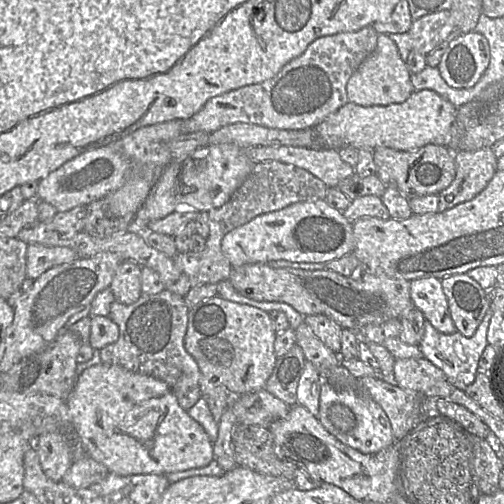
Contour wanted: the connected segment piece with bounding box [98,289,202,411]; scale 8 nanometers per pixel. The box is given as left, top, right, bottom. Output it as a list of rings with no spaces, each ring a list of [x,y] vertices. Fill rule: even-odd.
[[[167,289],[158,294],[143,293],[138,301],[130,305],[114,301],[108,317],[118,326],[119,337],[116,342],[98,351],[102,363],[165,382],[175,393],[179,405],[188,411],[202,397],[199,365],[184,345],[188,312],[184,297]]]

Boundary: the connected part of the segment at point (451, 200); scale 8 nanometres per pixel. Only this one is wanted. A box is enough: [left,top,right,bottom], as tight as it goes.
[438,147,497,211]

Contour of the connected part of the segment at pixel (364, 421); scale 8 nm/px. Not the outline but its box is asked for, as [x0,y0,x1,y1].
[317,380,396,454]

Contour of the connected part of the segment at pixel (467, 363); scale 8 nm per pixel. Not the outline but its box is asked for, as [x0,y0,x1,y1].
[419,289,493,390]

